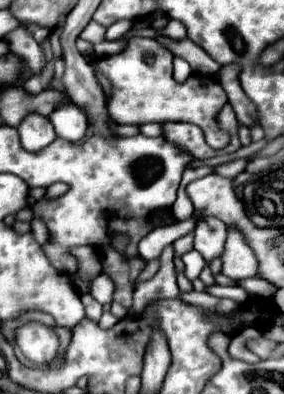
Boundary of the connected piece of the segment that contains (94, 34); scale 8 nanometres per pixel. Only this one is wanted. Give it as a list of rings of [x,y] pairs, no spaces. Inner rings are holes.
[[[89,22],[87,28],[81,32],[81,38],[91,42],[91,44],[99,44],[105,40],[105,28],[99,26],[97,22]]]

